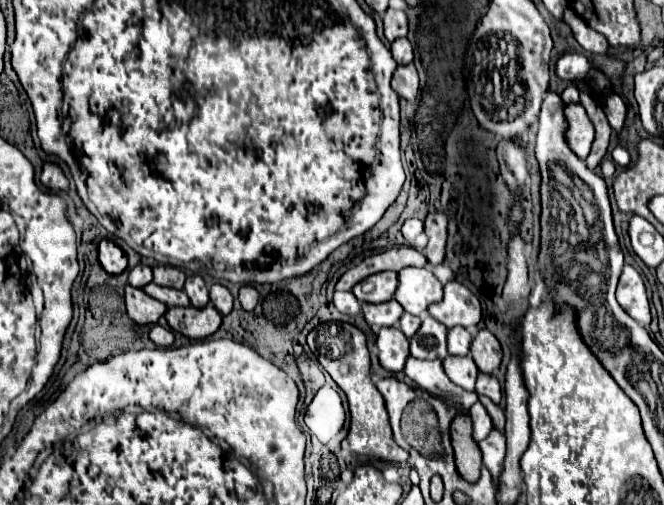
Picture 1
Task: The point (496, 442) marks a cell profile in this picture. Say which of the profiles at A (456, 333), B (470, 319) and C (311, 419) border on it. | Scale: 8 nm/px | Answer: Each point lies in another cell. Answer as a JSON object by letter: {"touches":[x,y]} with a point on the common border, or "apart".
{"A":"apart","B":"apart","C":"apart"}

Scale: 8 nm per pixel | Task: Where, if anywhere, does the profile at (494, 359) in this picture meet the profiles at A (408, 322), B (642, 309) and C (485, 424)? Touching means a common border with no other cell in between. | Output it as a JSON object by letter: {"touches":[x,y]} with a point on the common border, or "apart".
{"A":"apart","B":"apart","C":"apart"}

